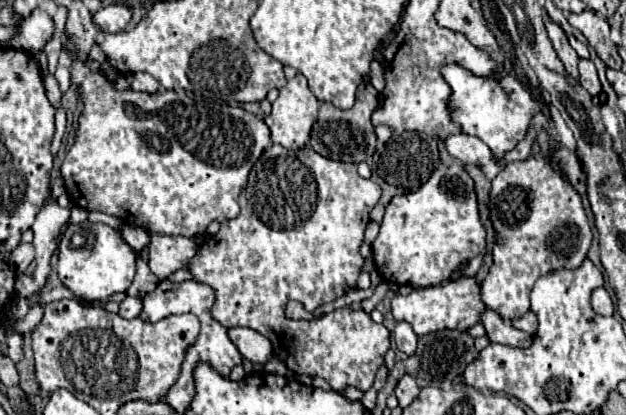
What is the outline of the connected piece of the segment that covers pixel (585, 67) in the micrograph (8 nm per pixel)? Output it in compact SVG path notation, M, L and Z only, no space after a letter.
M580 60L578 68L580 68L580 84L590 92L590 96L598 96L602 92L602 86L600 86L594 62L592 60Z

